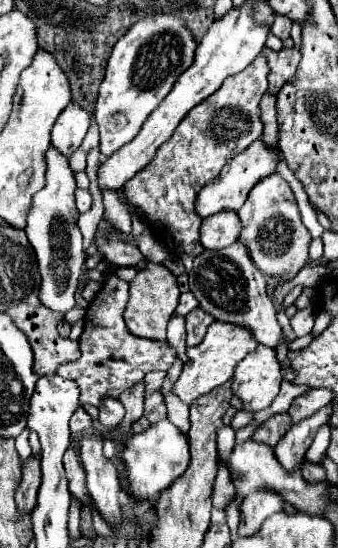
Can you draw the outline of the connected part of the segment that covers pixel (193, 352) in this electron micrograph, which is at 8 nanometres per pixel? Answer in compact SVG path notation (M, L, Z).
M215 320L209 328L207 334L203 338L203 342L195 348L187 348L187 356L189 356L189 364L183 366L183 372L177 380L177 396L185 402L191 404L191 400L211 392L213 388L225 384L231 378L231 370L235 368L237 362L241 362L249 352L253 352L257 348L257 340L253 338L251 330L245 326L237 326L231 322L221 322Z

